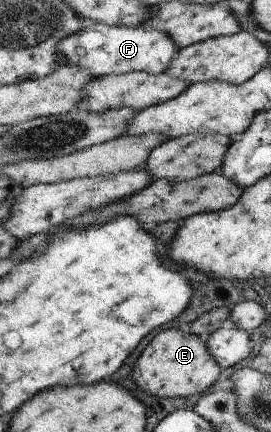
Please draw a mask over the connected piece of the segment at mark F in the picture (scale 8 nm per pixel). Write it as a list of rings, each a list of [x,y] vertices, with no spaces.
[[[92,20],[84,21],[80,31],[62,38],[60,43],[66,66],[89,70],[94,78],[133,71],[162,74],[180,49],[168,34],[156,30],[145,30],[140,26],[109,26]]]

